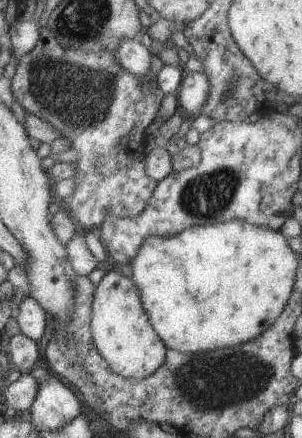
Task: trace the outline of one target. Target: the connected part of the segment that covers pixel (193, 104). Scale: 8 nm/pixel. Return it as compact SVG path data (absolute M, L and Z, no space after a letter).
M184 70L183 78L180 80L179 88L175 95L176 105L181 107L185 116L189 114L192 117L196 117L209 91L208 80L202 72Z

